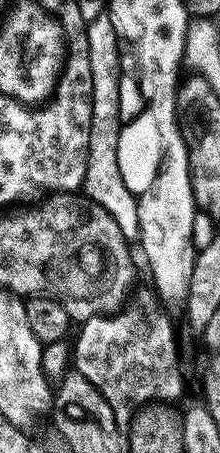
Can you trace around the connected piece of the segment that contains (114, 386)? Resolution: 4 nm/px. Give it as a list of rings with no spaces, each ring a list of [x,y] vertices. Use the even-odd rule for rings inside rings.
[[[95,316],[87,317],[87,319],[85,319],[83,321],[83,323],[81,323],[81,324],[84,324],[84,325],[82,325],[80,328],[80,337],[78,337],[77,340],[74,340],[74,368],[75,368],[75,371],[77,373],[79,373],[79,375],[84,376],[85,379],[90,381],[90,383],[92,385],[94,385],[96,387],[96,389],[101,392],[101,394],[104,395],[104,397],[106,398],[106,402],[108,403],[108,405],[110,406],[110,410],[112,411],[112,419],[116,421],[117,425],[120,425],[120,426],[131,425],[132,417],[135,416],[136,413],[139,412],[145,406],[152,406],[152,405],[155,405],[157,402],[172,402],[172,401],[168,401],[168,400],[176,400],[179,398],[180,395],[183,394],[183,392],[184,392],[184,372],[182,369],[180,369],[180,352],[178,349],[176,349],[176,347],[178,346],[178,340],[177,340],[176,336],[171,339],[164,340],[164,328],[155,328],[155,327],[152,328],[152,332],[156,332],[156,336],[152,336],[152,332],[148,332],[148,328],[120,328],[120,320],[97,320]]]

